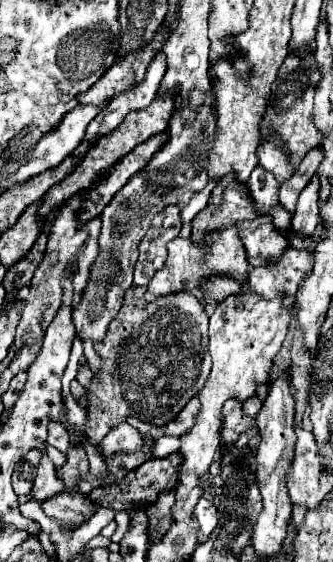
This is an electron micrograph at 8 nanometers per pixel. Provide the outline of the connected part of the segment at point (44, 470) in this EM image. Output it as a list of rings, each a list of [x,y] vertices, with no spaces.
[[[44,454],[42,462],[38,466],[38,476],[36,476],[36,480],[32,484],[32,490],[30,490],[30,500],[36,500],[40,504],[42,500],[48,498],[48,494],[62,492],[62,488],[64,488],[64,484],[62,484],[62,480],[56,478],[54,464]]]

